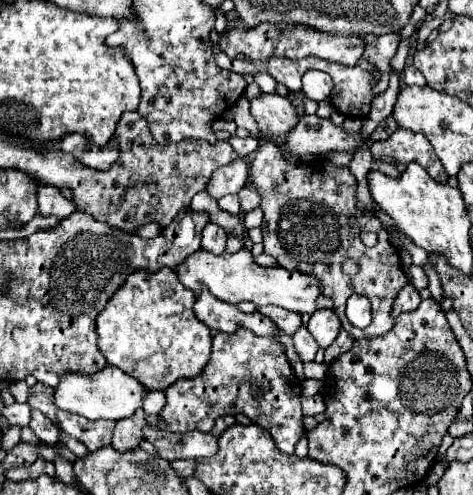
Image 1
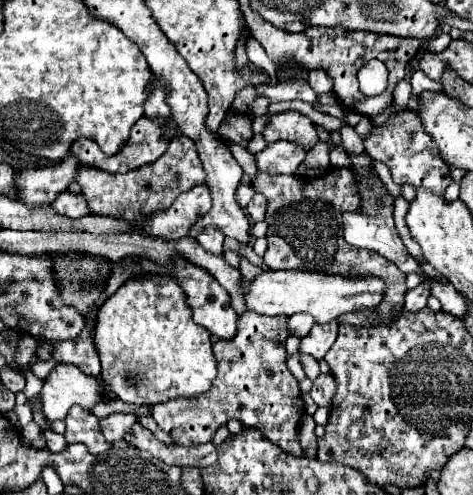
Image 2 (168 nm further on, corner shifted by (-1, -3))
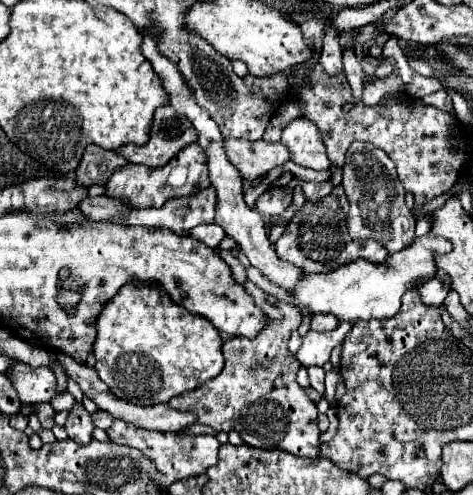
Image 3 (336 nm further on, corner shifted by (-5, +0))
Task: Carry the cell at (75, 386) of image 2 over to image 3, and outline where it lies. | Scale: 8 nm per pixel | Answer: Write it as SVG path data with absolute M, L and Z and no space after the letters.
M16 364L12 368L12 376L10 376L18 398L22 400L22 404L30 404L30 402L50 402L58 392L56 392L56 376L52 372L52 368L32 368L26 364Z

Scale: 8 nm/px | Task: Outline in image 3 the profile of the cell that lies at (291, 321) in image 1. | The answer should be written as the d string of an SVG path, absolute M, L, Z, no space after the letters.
M312 314L310 316L310 330L326 332L326 330L334 330L336 326L338 326L338 320L330 314Z

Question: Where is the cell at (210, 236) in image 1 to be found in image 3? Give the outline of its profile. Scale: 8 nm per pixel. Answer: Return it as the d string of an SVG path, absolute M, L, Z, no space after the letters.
M200 224L200 226L196 226L196 228L192 228L190 230L190 234L196 238L196 240L200 240L200 242L204 242L208 248L212 248L212 250L216 250L218 248L218 244L224 240L224 236L226 236L226 232L222 230L222 226L218 226L218 224Z

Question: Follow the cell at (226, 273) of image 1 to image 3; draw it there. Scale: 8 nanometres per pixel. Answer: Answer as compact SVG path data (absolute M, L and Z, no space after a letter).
M422 236L416 238L412 242L412 246L404 248L398 254L390 254L388 260L384 264L374 264L368 260L356 260L356 262L348 262L332 272L326 274L302 274L294 286L294 290L288 292L288 296L298 304L308 308L314 314L334 314L340 322L348 320L348 322L356 322L356 320L370 320L370 318L392 318L398 310L400 310L400 300L404 296L406 290L410 290L414 286L416 280L420 278L432 278L436 272L434 266L434 252L450 252L450 242L446 238L438 238L438 236Z

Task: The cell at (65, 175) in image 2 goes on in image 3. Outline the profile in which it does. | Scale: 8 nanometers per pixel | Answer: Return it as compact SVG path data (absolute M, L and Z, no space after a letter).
M88 146L82 154L78 168L74 170L74 176L80 186L88 188L92 184L104 184L110 178L110 174L124 164L128 164L128 160L112 150L104 150L100 146Z

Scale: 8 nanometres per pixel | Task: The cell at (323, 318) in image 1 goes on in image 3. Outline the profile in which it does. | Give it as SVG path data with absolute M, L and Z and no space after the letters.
M340 322L340 326L336 326L330 332L312 332L310 330L306 336L302 336L302 346L296 356L298 362L306 368L326 364L330 360L332 348L336 348L338 344L344 342L350 328L352 328L350 322Z

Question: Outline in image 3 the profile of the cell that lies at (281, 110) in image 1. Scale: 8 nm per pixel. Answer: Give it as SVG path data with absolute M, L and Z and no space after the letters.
M296 118L288 122L288 126L282 130L282 144L290 150L292 162L314 170L330 168L322 136L308 118Z

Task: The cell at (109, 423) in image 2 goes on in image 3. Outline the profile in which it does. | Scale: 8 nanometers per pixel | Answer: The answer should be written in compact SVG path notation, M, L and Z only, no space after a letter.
M102 410L94 412L92 414L92 420L94 420L94 426L96 428L102 428L102 430L108 430L112 426L112 422L114 422L114 418L108 412L102 412Z

